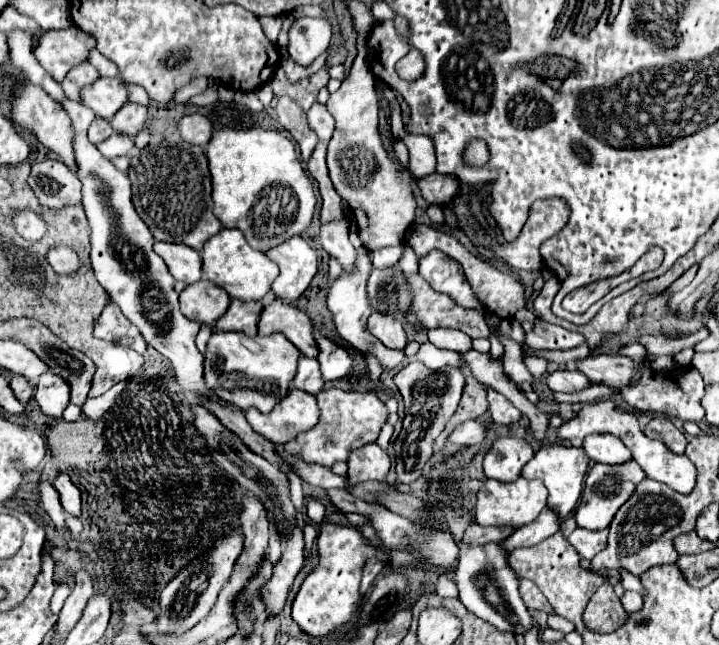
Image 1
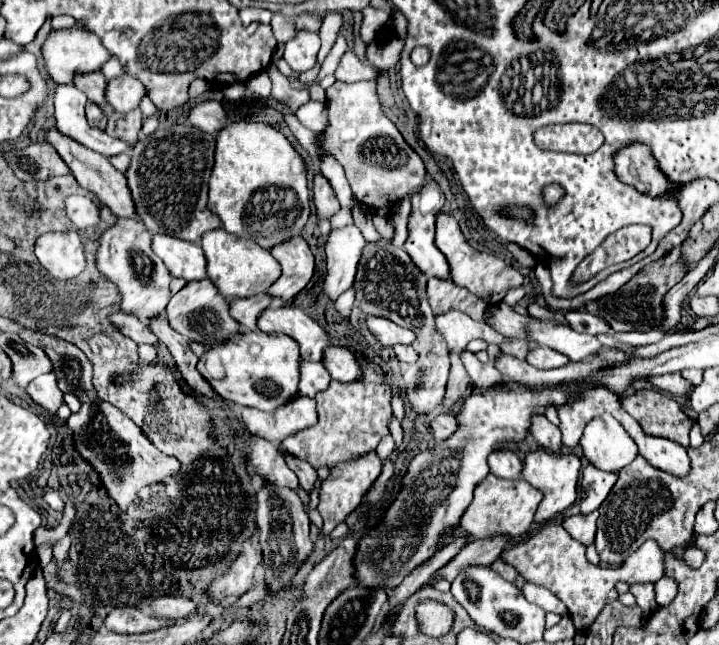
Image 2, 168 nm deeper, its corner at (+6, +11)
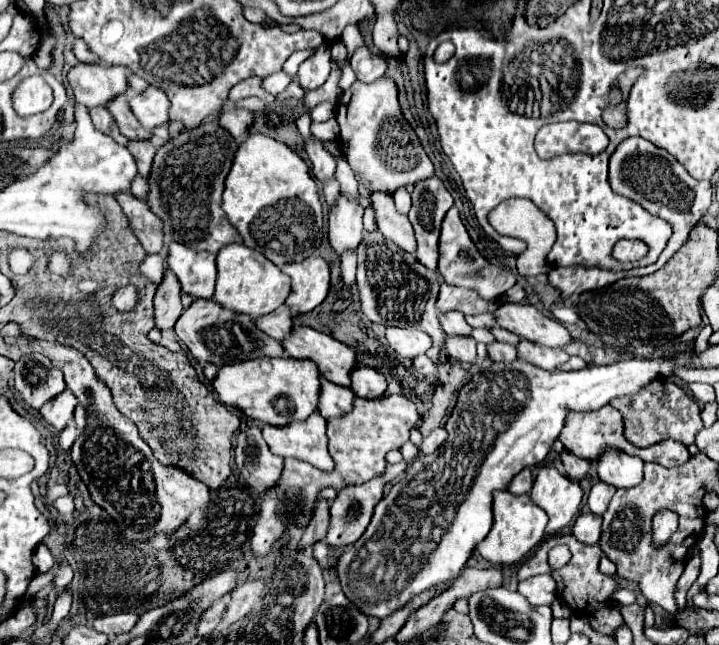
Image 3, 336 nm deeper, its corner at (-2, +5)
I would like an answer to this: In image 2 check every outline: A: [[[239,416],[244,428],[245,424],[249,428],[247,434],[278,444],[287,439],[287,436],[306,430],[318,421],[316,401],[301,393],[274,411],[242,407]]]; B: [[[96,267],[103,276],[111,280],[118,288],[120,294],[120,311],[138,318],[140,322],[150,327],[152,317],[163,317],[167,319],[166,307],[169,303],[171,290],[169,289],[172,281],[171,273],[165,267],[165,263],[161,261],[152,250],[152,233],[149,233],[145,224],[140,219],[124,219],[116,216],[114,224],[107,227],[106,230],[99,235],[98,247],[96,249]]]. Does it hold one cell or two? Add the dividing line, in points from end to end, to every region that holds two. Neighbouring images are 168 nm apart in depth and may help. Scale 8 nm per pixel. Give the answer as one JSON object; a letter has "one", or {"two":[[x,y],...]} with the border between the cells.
{"A":"one","B":"one"}

